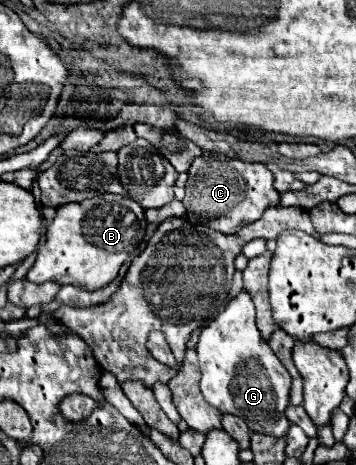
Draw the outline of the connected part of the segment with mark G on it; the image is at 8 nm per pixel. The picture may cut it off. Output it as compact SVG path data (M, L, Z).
M242 290L224 312L216 316L200 332L196 346L200 362L200 392L204 400L220 412L240 416L252 432L266 436L286 436L290 422L284 414L292 378L280 364L272 348L264 342L256 328L256 310L250 294Z

